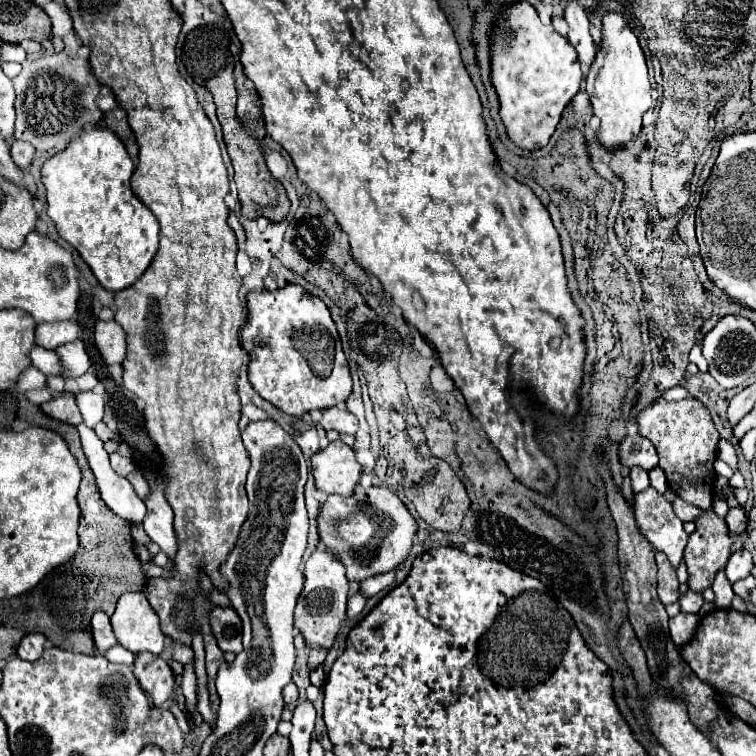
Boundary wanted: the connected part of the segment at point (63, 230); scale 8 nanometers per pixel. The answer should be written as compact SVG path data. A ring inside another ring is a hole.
M90 127L88 131L80 131L64 151L56 153L42 167L42 183L48 197L48 215L56 223L58 235L80 253L100 285L108 291L130 287L146 271L154 253L158 251L160 225L152 211L132 193L132 173L134 163L128 157L124 143L108 127Z

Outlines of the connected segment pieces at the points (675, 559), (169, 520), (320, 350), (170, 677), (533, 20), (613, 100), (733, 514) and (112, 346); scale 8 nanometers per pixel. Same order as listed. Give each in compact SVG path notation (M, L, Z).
M648 487L632 499L632 509L640 533L652 543L654 551L666 553L672 567L678 569L688 543L688 533L684 531L684 523L674 515L672 505L664 495L658 495Z
M152 491L150 497L146 499L146 507L148 507L148 515L142 527L148 533L148 537L156 545L160 545L162 553L166 553L168 559L172 561L178 551L178 537L174 529L174 511L162 491Z
M288 283L274 291L252 291L246 299L248 321L240 337L250 355L248 379L260 397L290 415L328 409L350 397L352 377L346 355L330 309L320 297L310 295L302 285Z
M136 655L134 673L138 675L140 687L150 693L154 705L162 705L174 695L174 673L160 655Z
M528 1L498 9L490 31L490 79L500 101L500 119L508 139L520 149L540 149L552 137L562 111L580 89L582 67L574 47L544 25Z
M620 13L604 15L602 47L586 77L586 93L590 95L594 115L602 121L598 141L602 147L612 151L624 147L640 133L642 115L652 107L652 87L648 81L648 69L642 47L628 23L622 21L624 17Z
M730 509L726 515L726 525L728 525L730 533L734 533L734 535L744 533L748 527L748 517L746 517L744 509Z
M114 319L96 323L94 341L96 341L96 347L100 349L100 353L108 365L124 361L124 357L126 357L126 335Z

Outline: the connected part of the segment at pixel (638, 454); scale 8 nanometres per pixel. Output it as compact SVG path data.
M642 435L624 437L620 443L620 463L624 467L642 467L644 471L652 471L658 465L658 455L654 445L648 439L642 439Z

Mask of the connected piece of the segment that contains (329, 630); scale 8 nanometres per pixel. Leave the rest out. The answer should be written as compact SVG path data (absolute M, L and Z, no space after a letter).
M320 543L304 565L304 577L306 577L306 585L304 585L304 591L300 593L300 599L294 611L294 627L304 635L310 647L330 649L346 613L346 601L348 601L346 569L342 561L334 553L326 551L326 547Z

